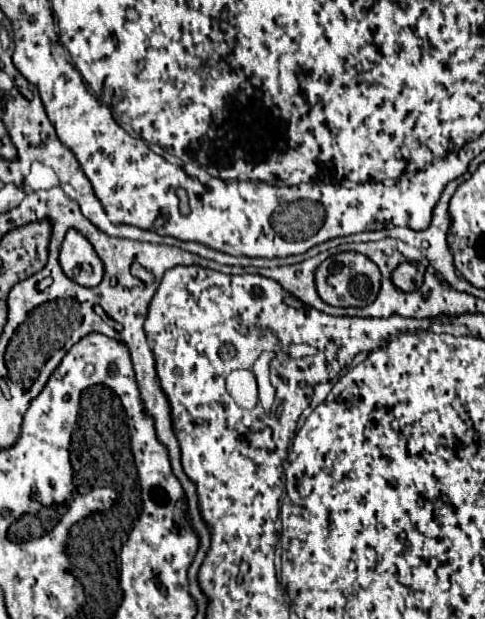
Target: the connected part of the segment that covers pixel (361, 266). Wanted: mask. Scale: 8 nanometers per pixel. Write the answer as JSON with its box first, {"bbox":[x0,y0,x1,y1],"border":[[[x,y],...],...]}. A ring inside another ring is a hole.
{"bbox":[316,251,380,307],"border":[[[344,251],[338,255],[328,257],[318,269],[316,269],[316,287],[322,301],[334,307],[366,307],[374,303],[380,291],[380,269],[372,259],[368,259],[362,253]]]}

